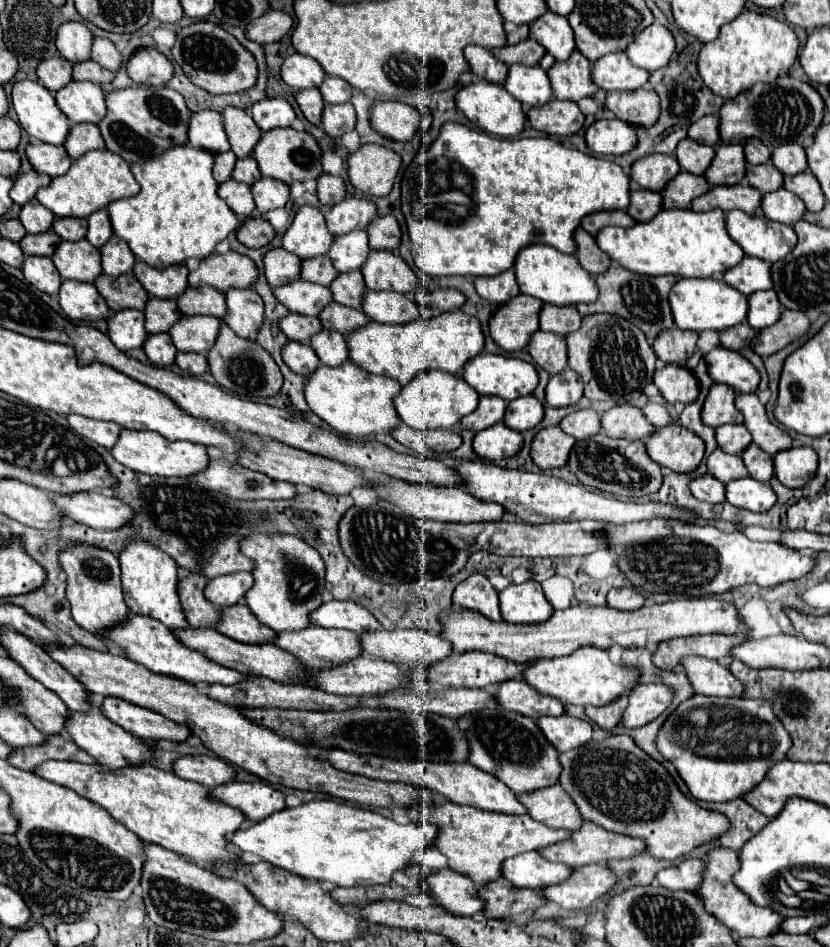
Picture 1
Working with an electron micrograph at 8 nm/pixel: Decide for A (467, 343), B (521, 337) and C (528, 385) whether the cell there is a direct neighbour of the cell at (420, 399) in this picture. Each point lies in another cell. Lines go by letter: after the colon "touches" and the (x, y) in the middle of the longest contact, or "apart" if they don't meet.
A: touches (431, 368)
B: apart
C: touches (469, 385)

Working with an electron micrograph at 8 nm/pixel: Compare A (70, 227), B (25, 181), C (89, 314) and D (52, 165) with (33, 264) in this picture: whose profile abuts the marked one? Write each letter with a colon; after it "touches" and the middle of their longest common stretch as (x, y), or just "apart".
A: apart
B: apart
C: touches (59, 288)
D: apart

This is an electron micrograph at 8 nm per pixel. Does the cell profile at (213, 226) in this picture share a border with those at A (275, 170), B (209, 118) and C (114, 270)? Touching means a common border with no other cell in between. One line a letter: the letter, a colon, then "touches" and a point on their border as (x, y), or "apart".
A: apart
B: touches (200, 148)
C: touches (127, 244)

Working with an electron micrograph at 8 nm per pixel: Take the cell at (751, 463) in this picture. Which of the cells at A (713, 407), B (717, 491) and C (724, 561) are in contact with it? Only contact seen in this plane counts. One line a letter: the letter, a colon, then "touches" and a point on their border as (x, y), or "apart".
A: apart
B: apart
C: apart

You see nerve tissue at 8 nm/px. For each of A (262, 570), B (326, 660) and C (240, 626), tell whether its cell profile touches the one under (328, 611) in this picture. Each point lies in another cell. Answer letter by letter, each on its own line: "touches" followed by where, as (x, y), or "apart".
A: touches (313, 613)
B: touches (336, 628)
C: apart

